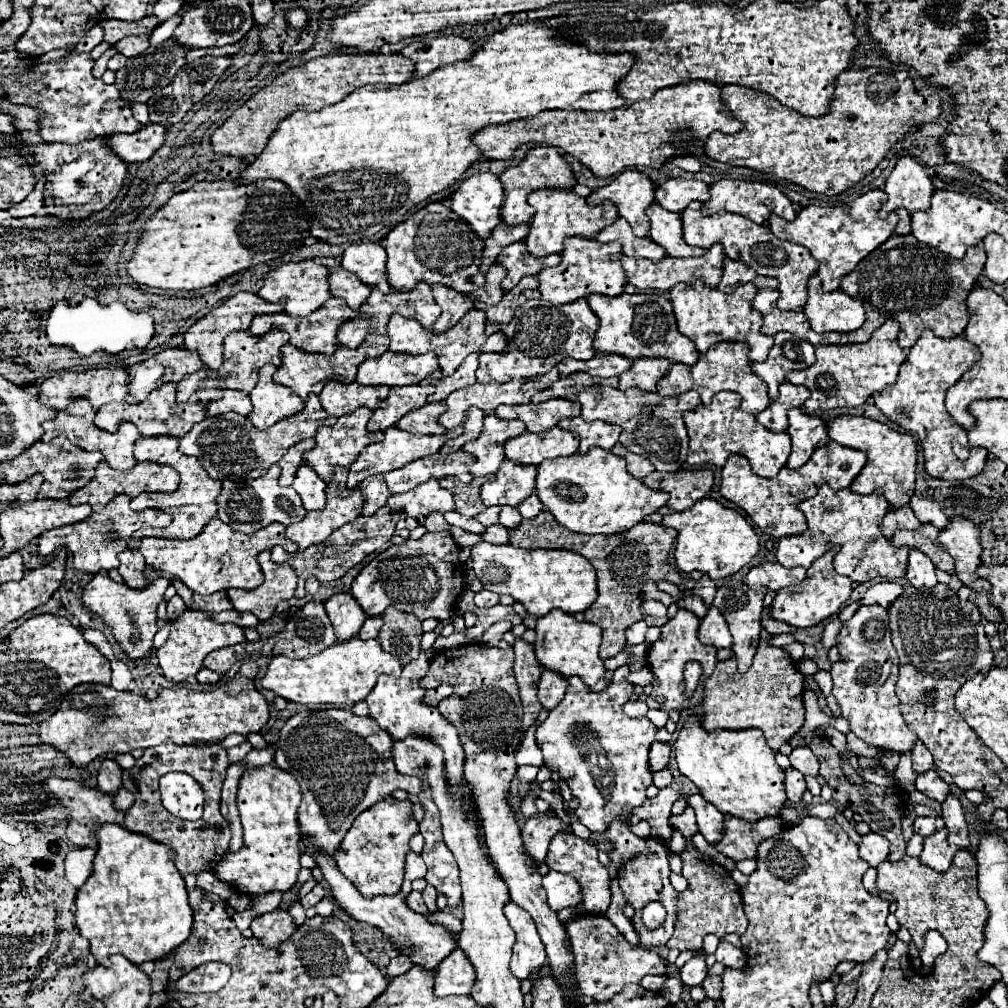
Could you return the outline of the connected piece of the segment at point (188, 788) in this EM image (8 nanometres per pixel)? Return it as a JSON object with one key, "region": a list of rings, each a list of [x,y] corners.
{"region":[[[182,772],[166,773],[160,779],[160,793],[164,807],[180,819],[196,821],[202,817],[204,795],[198,783],[190,779],[190,775]]]}

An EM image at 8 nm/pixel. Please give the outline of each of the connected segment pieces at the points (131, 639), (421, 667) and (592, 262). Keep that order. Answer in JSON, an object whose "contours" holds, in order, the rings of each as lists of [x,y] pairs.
{"contours":[[[[100,571],[98,575],[94,575],[94,579],[84,587],[84,605],[94,611],[96,615],[100,615],[112,629],[116,641],[120,643],[120,647],[126,651],[126,655],[130,659],[140,659],[144,655],[150,653],[152,649],[152,639],[158,631],[156,625],[156,607],[160,605],[164,591],[168,589],[168,581],[164,577],[156,579],[150,587],[146,587],[146,591],[128,591],[128,587],[124,583],[116,583],[108,577],[106,571]]],[[[424,633],[422,637],[422,653],[416,661],[404,665],[402,669],[402,675],[396,679],[396,677],[388,677],[388,675],[380,675],[378,677],[378,683],[374,687],[374,691],[370,691],[370,695],[366,697],[366,703],[370,707],[370,717],[384,729],[390,733],[390,737],[394,741],[400,741],[400,739],[406,739],[408,735],[416,735],[416,737],[426,737],[426,739],[432,739],[436,745],[440,745],[440,749],[444,751],[444,767],[446,767],[446,783],[454,789],[460,791],[462,795],[462,803],[464,803],[464,811],[466,813],[474,813],[474,809],[478,809],[476,805],[476,799],[474,799],[474,791],[470,787],[470,783],[466,781],[464,777],[464,749],[462,749],[462,743],[458,739],[458,731],[454,725],[450,725],[438,709],[434,707],[428,707],[422,703],[422,697],[424,697],[424,689],[418,685],[420,679],[426,675],[428,671],[428,657],[426,657],[426,651],[432,649],[434,641],[436,641],[436,633]]],[[[570,237],[564,243],[562,251],[562,263],[554,269],[546,269],[538,275],[540,287],[534,291],[526,291],[524,295],[528,299],[544,299],[552,303],[572,303],[580,297],[588,297],[592,293],[616,297],[626,293],[628,277],[622,271],[618,259],[612,259],[612,255],[622,253],[622,245],[618,241],[614,243],[598,243],[594,239],[582,239],[582,237]]]]}

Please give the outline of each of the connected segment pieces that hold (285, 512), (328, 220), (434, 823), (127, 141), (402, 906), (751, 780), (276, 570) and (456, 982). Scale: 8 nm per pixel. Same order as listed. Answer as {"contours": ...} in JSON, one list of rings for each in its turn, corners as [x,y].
{"contours":[[[[274,465],[264,477],[252,481],[242,481],[242,483],[224,481],[222,495],[218,501],[218,519],[228,523],[234,531],[242,531],[242,533],[256,533],[258,529],[270,523],[282,523],[288,527],[292,523],[302,521],[306,515],[302,499],[292,487],[280,487],[278,477],[280,477],[280,467]]],[[[544,23],[510,25],[494,33],[470,63],[442,67],[402,87],[360,87],[344,101],[314,113],[296,111],[280,123],[268,147],[246,167],[238,181],[282,179],[302,199],[308,215],[318,217],[318,223],[312,223],[312,235],[316,239],[324,243],[354,243],[364,237],[374,237],[382,229],[396,227],[410,217],[412,207],[434,193],[454,187],[464,171],[482,157],[472,137],[488,125],[528,119],[546,109],[610,111],[628,107],[628,101],[618,95],[616,87],[628,75],[632,63],[634,55],[630,53],[588,51],[588,47],[568,41]]],[[[426,791],[418,793],[420,803],[424,805],[424,819],[420,821],[420,833],[424,835],[422,859],[428,865],[426,881],[436,887],[440,895],[446,897],[450,907],[460,905],[462,889],[458,879],[458,865],[454,861],[452,851],[446,847],[442,839],[442,829],[438,821],[438,809]]],[[[150,123],[142,127],[142,131],[108,137],[106,143],[110,143],[110,147],[114,147],[114,151],[118,151],[118,155],[122,155],[128,163],[144,163],[164,145],[164,139],[166,127]]],[[[308,851],[308,855],[312,855],[318,863],[318,867],[324,873],[324,879],[330,883],[330,889],[336,897],[336,901],[356,919],[356,921],[366,921],[372,927],[378,927],[394,945],[394,949],[398,949],[402,955],[410,957],[410,961],[426,971],[432,971],[454,947],[456,947],[456,939],[454,935],[450,935],[444,927],[434,927],[432,923],[428,923],[422,915],[414,913],[408,909],[408,905],[404,903],[404,893],[398,893],[394,897],[378,897],[378,899],[366,899],[358,893],[358,889],[354,889],[354,885],[348,883],[346,877],[342,877],[342,873],[338,871],[336,863],[326,863],[326,859],[322,859],[322,855],[314,855],[314,851]]],[[[690,717],[674,741],[678,769],[724,815],[756,823],[764,817],[778,817],[786,807],[784,771],[776,763],[776,753],[766,745],[762,731],[704,731],[698,717]]],[[[269,550],[258,555],[258,563],[264,573],[264,583],[254,591],[230,589],[228,597],[236,611],[250,611],[260,621],[266,621],[274,615],[274,609],[280,601],[292,599],[296,591],[296,571],[288,565],[276,565]]],[[[456,947],[438,967],[434,973],[434,995],[448,997],[448,995],[470,995],[474,985],[474,967],[470,959],[464,955],[460,947]]]]}

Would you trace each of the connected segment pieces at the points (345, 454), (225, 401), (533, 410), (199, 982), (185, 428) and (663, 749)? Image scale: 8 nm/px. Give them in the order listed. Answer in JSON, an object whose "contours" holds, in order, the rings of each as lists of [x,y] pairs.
{"contours":[[[[360,407],[358,411],[354,411],[350,415],[342,415],[336,425],[332,425],[332,427],[320,427],[318,435],[316,435],[316,447],[312,451],[306,451],[304,463],[308,467],[312,467],[320,475],[320,479],[324,479],[326,483],[330,483],[332,477],[334,477],[334,467],[338,467],[338,465],[352,465],[364,447],[368,447],[368,445],[378,443],[378,441],[384,439],[382,431],[380,433],[370,433],[366,429],[366,423],[368,423],[370,417],[372,417],[372,411],[368,407],[366,409]]],[[[224,391],[224,397],[220,401],[212,401],[208,407],[208,417],[218,417],[224,413],[240,413],[240,415],[250,415],[252,403],[248,393],[242,391]]],[[[550,399],[546,403],[534,405],[518,405],[518,407],[510,407],[510,405],[502,405],[494,411],[494,415],[498,415],[498,419],[520,419],[526,423],[526,429],[530,433],[544,433],[552,427],[556,427],[560,423],[560,419],[564,417],[578,417],[580,415],[580,407],[568,399]]],[[[210,961],[210,963],[202,963],[200,969],[186,973],[182,979],[172,983],[170,989],[176,989],[180,993],[218,991],[228,983],[228,979],[230,979],[230,967]]],[[[166,383],[158,391],[152,391],[150,397],[138,405],[128,405],[128,403],[108,403],[96,413],[96,427],[116,433],[118,425],[124,421],[130,421],[138,427],[138,431],[144,437],[158,437],[158,435],[172,435],[172,437],[184,437],[200,419],[206,419],[206,403],[204,401],[188,401],[188,403],[178,403],[176,401],[176,385]]],[[[654,743],[650,747],[650,755],[648,755],[648,767],[652,773],[668,767],[668,759],[670,759],[670,745],[668,743]]]]}

